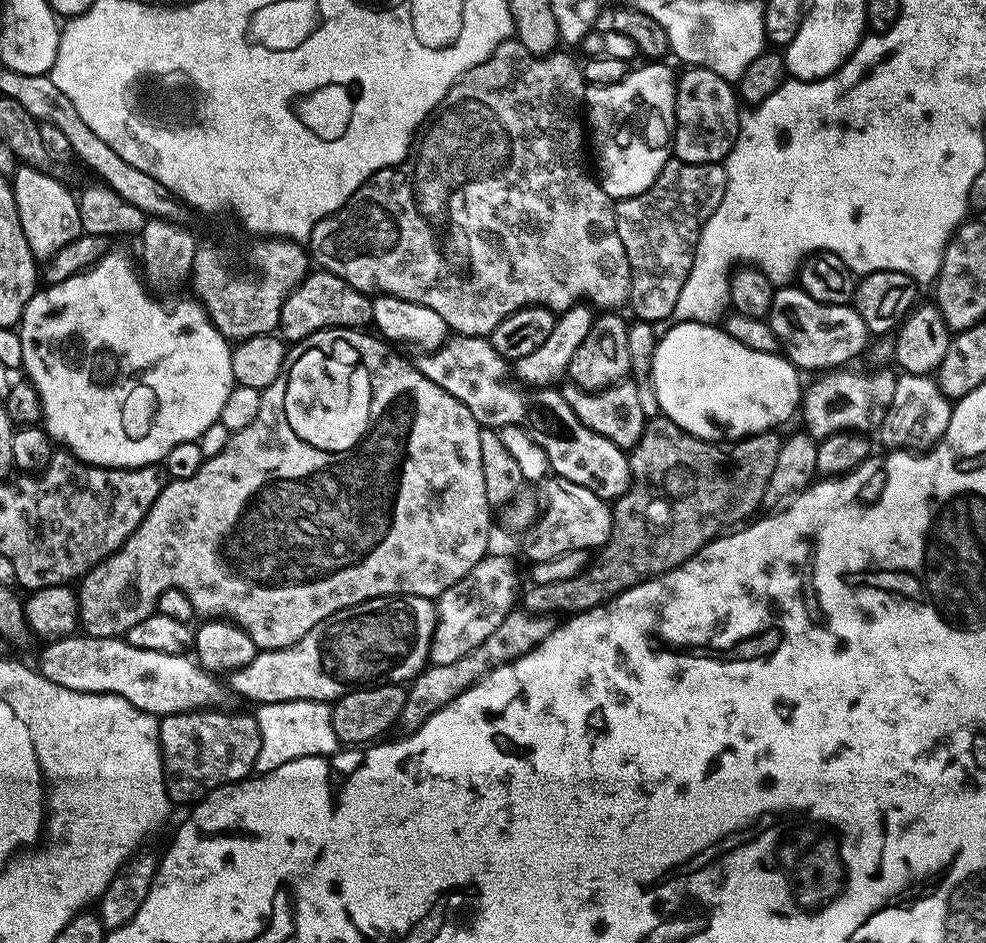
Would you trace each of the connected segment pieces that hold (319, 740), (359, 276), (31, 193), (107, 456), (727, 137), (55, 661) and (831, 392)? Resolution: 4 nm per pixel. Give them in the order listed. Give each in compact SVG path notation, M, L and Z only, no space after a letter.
M287 700L262 704L257 707L255 718L262 736L262 747L254 766L258 774L273 772L278 766L289 764L300 757L335 755L339 749L331 705L325 701Z
M518 39L502 42L498 50L486 58L486 62L471 68L449 90L446 98L442 98L414 151L404 163L397 164L395 168L378 170L338 211L331 212L322 218L322 222L318 222L318 226L314 226L306 242L311 259L315 263L317 260L320 263L317 265L323 271L354 286L354 290L402 298L434 310L434 314L439 314L453 333L461 336L491 337L494 326L498 326L502 318L529 306L548 308L557 314L563 314L567 308L581 302L587 302L597 309L600 307L600 310L620 310L623 304L625 307L632 295L632 267L626 258L622 238L618 238L614 202L600 189L599 179L580 165L584 160L584 144L586 148L586 124L582 119L585 87L581 65L578 60L576 64L575 58L567 56L563 50L551 52L549 56L535 56Z
M20 166L11 173L10 180L14 202L18 206L18 222L22 226L22 234L26 234L26 242L30 246L37 261L47 262L52 256L58 254L64 246L70 246L82 234L82 218L78 218L77 197L60 180L52 177L51 171L43 172L37 168Z
M106 255L87 272L66 278L66 282L41 287L33 294L18 325L22 342L22 372L28 375L25 376L27 383L31 384L40 399L42 427L57 445L63 446L79 460L100 468L141 468L147 464L160 464L170 450L182 442L199 441L203 432L219 421L222 406L226 406L226 398L230 398L236 384L232 369L233 345L212 325L212 319L204 313L199 303L188 299L173 308L164 309L158 301L151 300L152 296L146 291L142 280L132 273L127 258L116 255Z
M703 66L695 67L686 69L684 73L681 71L676 82L676 126L672 130L671 151L675 159L682 162L718 164L728 159L730 150L738 138L742 108L738 103L737 89L729 81L718 78L714 70Z
M73 634L43 645L38 671L50 682L79 692L105 692L126 698L138 710L163 718L179 712L216 710L230 695L213 673L201 668L191 655L175 656L158 650L138 650L115 636Z
M832 370L821 380L813 382L802 396L802 416L804 412L803 431L813 440L819 442L827 436L839 432L855 430L860 434L872 434L879 429L887 408L893 401L897 373L888 370L872 370L867 376L864 372L852 370Z

